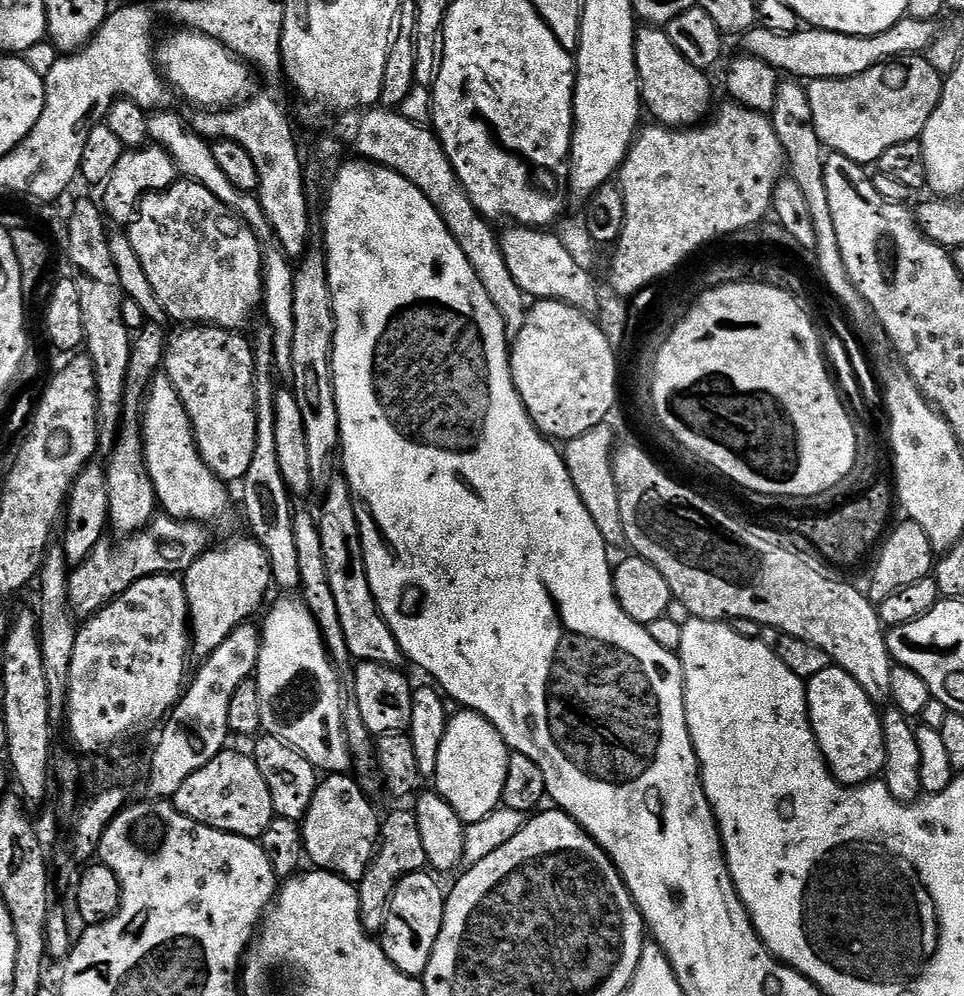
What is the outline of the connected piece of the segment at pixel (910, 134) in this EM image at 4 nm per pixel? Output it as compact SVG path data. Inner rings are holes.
M923 55L898 56L895 60L886 60L854 78L838 78L837 80L813 80L807 85L810 107L814 109L814 126L818 130L818 138L825 149L842 154L861 166L875 165L890 150L890 146L898 146L898 142L919 140L924 133L926 122L930 122L930 114L940 101L944 89L944 80L938 70Z

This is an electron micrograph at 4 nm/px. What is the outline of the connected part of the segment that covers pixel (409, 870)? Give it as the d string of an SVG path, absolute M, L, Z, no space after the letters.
M415 811L392 812L383 817L380 826L380 839L375 856L369 864L366 874L358 882L358 910L365 933L383 933L390 902L398 882L410 874L421 871L428 864L426 846L422 846L422 833L418 831Z

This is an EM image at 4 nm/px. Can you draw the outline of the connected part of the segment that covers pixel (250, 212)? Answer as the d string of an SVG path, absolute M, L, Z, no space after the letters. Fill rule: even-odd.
M156 110L148 117L148 139L153 145L166 154L176 164L177 173L181 177L187 178L206 186L214 198L218 198L226 207L231 208L237 216L241 216L254 230L254 234L260 243L260 249L264 255L264 299L262 301L263 315L268 315L267 327L272 330L272 341L274 342L275 367L284 370L291 369L292 351L294 350L294 264L289 257L284 255L276 236L272 232L270 222L266 222L266 214L262 210L259 199L253 193L243 192L230 178L226 178L226 173L218 167L218 161L214 158L212 144L198 135L192 129L191 123L184 120L173 110Z

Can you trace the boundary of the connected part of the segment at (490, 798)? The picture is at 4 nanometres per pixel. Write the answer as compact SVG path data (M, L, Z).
M467 710L457 713L449 719L446 738L442 738L442 750L438 750L434 788L467 826L482 822L482 818L501 807L510 749L498 729L485 716Z

